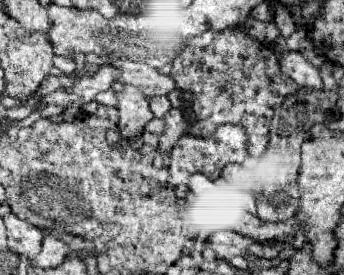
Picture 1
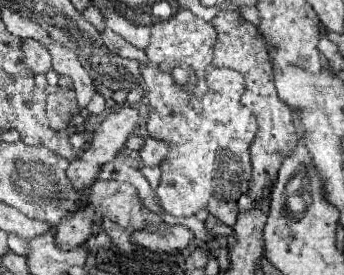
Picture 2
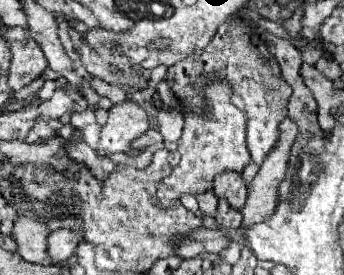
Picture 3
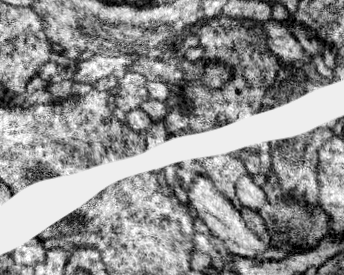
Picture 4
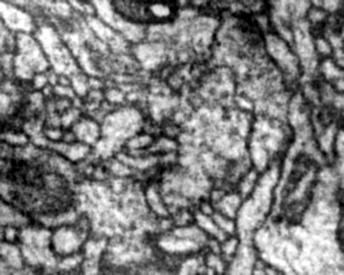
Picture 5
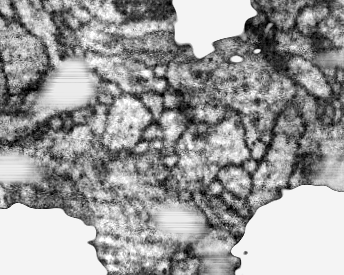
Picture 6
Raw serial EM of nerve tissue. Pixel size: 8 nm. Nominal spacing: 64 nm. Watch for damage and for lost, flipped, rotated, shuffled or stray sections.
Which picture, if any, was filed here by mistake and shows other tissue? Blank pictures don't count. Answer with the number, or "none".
none

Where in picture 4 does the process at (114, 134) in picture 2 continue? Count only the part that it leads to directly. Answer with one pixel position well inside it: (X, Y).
(133, 93)

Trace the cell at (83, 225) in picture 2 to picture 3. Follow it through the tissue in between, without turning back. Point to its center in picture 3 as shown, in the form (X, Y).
(61, 244)

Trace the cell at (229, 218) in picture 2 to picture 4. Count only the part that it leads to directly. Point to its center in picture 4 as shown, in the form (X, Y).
(248, 192)

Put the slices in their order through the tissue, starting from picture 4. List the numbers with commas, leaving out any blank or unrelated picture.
4, 1, 6, 3, 5, 2

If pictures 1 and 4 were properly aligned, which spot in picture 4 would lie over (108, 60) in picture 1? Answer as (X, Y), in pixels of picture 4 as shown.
(104, 51)

